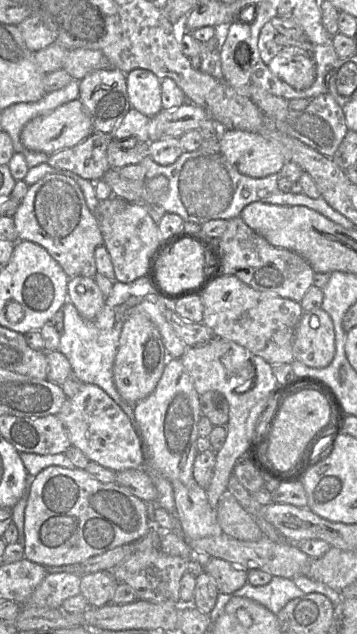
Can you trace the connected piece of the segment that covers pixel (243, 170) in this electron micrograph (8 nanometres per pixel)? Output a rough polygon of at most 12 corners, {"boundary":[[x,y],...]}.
{"boundary":[[221,129],[220,153],[243,175],[263,178],[286,163],[260,134]]}

